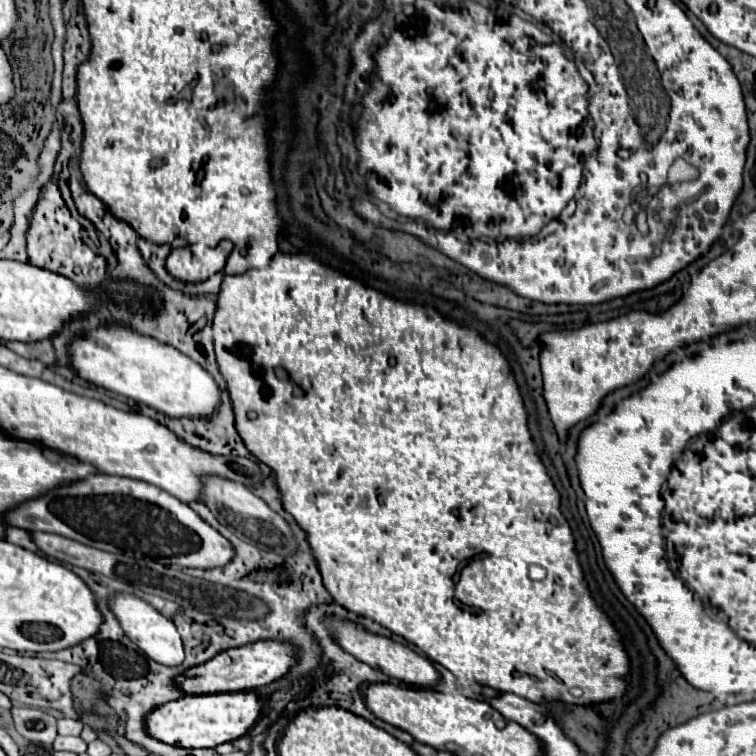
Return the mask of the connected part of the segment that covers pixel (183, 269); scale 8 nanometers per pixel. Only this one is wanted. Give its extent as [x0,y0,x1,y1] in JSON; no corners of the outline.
[166,241,232,283]

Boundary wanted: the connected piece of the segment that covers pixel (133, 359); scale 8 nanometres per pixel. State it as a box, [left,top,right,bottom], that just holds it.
[70,327,220,417]

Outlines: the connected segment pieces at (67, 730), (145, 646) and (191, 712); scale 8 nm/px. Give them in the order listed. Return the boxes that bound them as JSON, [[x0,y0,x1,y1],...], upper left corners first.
[[58,719,84,735],[110,593,184,667],[146,691,264,747]]

